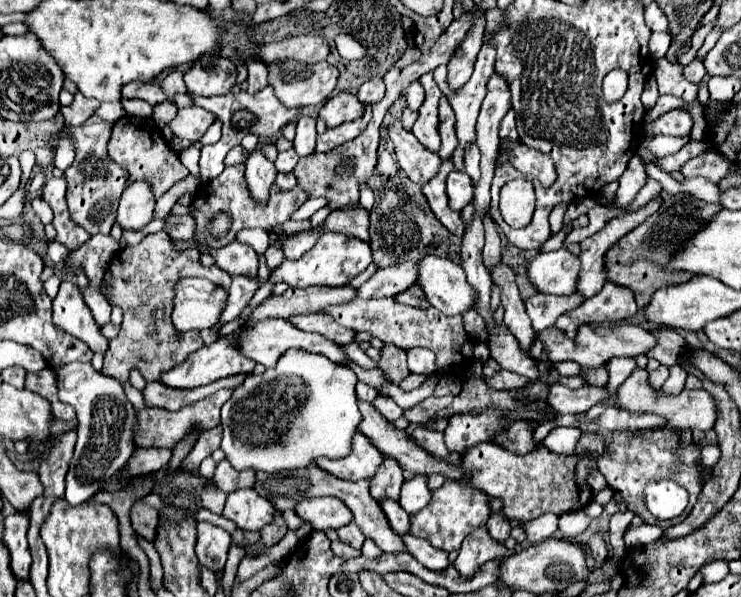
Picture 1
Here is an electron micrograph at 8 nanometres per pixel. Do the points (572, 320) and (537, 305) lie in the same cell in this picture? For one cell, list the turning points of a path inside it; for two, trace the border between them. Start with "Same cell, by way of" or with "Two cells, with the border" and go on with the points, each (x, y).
Two cells, with the border (554, 326), (555, 321), (561, 315), (576, 309), (584, 300)

